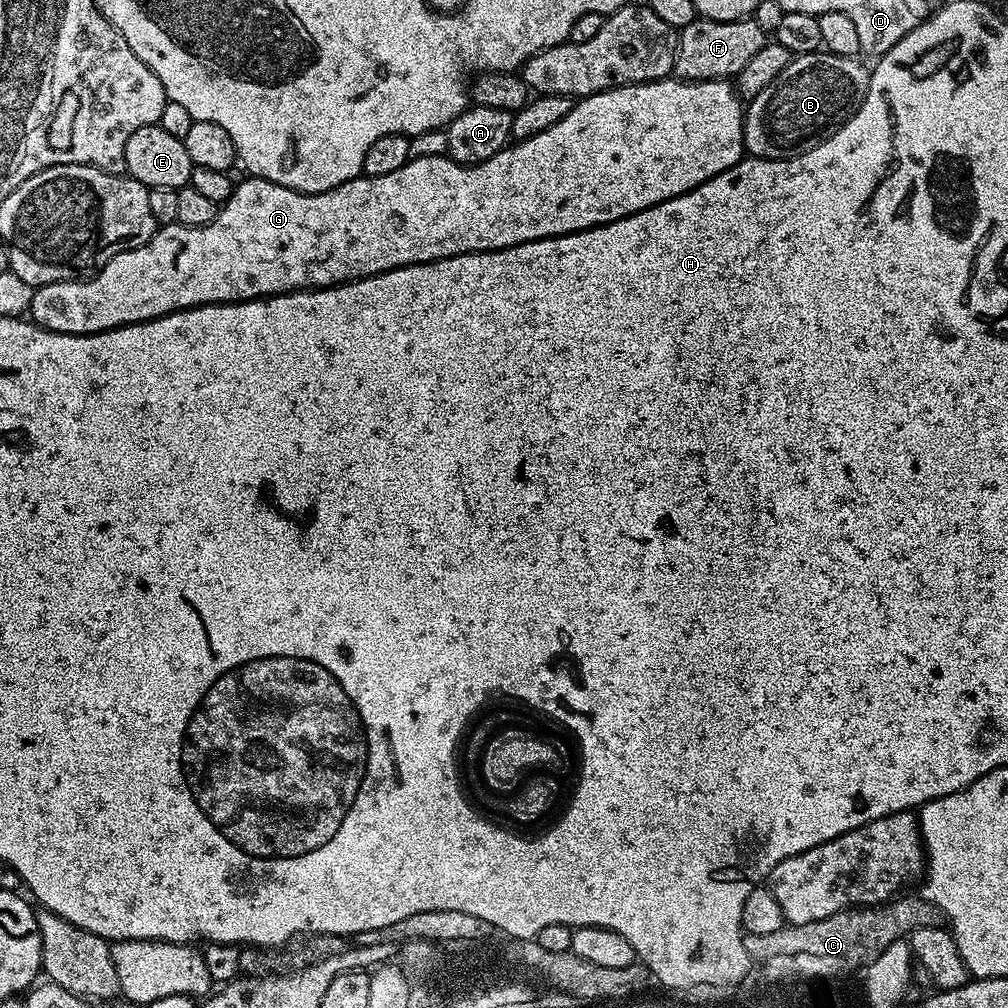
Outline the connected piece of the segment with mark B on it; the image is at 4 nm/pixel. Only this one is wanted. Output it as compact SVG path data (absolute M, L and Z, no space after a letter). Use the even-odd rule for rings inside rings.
M827 50L793 56L782 74L778 74L778 78L774 78L774 82L770 82L766 90L747 101L744 113L745 153L757 160L789 160L792 156L801 156L827 140L835 129L843 126L844 121L856 113L864 100L870 72L860 62L850 56L835 56Z

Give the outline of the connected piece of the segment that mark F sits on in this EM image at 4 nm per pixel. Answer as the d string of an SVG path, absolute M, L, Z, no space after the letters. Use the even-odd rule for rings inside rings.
M698 18L679 29L675 75L681 80L728 80L740 72L766 43L766 33L755 18L714 21Z

